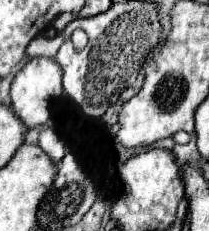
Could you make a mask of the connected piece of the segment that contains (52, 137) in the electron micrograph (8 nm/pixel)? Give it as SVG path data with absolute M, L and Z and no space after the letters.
M42 128L40 130L40 148L52 158L52 162L60 162L66 154L66 146L64 142L58 138L58 134L54 132L54 128Z

